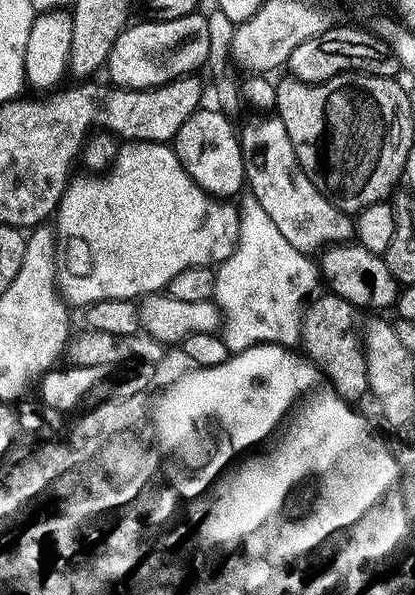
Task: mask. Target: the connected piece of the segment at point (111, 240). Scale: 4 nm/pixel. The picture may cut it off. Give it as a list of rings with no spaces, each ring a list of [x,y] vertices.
[[[126,142],[120,148],[113,166],[98,177],[96,174],[86,174],[86,179],[74,178],[65,190],[61,203],[57,206],[55,216],[55,234],[57,237],[57,253],[63,261],[69,284],[78,300],[92,301],[103,297],[131,297],[140,295],[150,297],[156,293],[164,292],[165,286],[170,283],[181,271],[208,271],[212,272],[218,265],[225,263],[235,253],[239,241],[241,228],[241,212],[232,202],[218,199],[208,195],[194,179],[186,173],[179,161],[176,150],[163,143],[134,143]]]

